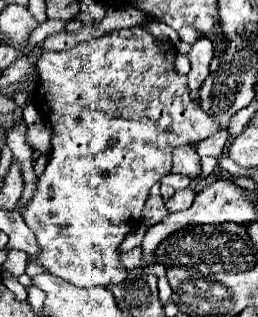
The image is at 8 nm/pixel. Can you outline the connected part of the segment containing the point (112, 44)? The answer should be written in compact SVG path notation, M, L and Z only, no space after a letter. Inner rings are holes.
M130 27L130 29L116 29L116 31L112 31L112 33L104 35L104 37L78 43L76 47L66 49L66 51L44 51L40 55L40 59L36 61L36 67L38 67L38 73L40 73L38 95L42 97L46 117L48 117L48 121L52 125L52 151L50 151L50 159L48 159L48 165L46 165L46 171L38 177L38 189L36 189L34 197L30 199L30 203L20 213L22 213L24 221L26 221L26 225L34 231L38 245L42 247L42 255L36 257L36 263L44 265L48 269L48 273L52 273L56 277L62 277L62 279L66 279L66 281L70 281L74 285L80 285L80 287L94 287L94 285L108 287L112 283L124 281L126 279L126 269L120 263L116 249L124 241L124 237L134 227L138 227L138 223L142 219L144 203L146 203L146 199L150 195L150 187L154 183L158 183L164 175L170 173L172 149L180 147L180 145L190 145L194 141L202 141L202 139L210 137L214 131L220 129L216 119L206 115L204 109L190 99L188 87L186 87L186 75L178 75L174 71L174 67L172 67L174 57L176 57L176 49L170 43L162 43L162 41L154 39L146 27ZM88 85L92 85L94 89L98 89L104 95L116 95L116 99L120 99L120 103L124 103L124 107L120 107L120 111L116 111L116 113L108 113L108 111L102 111L102 109L92 109L92 107L78 105L78 103L82 103L82 99L78 99L76 91L86 91Z

